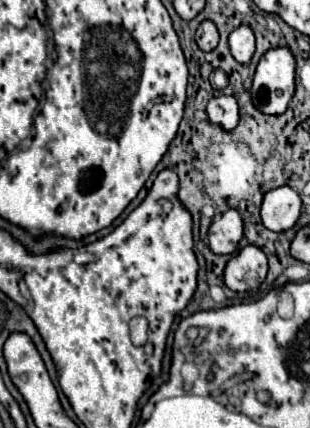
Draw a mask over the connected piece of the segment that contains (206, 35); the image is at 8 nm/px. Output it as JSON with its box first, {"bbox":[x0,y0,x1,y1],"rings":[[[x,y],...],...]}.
{"bbox":[195,20,219,52],"rings":[[[205,20],[205,22],[197,28],[195,42],[197,42],[197,46],[199,46],[203,52],[211,52],[211,50],[219,44],[219,32],[217,32],[215,24],[209,22],[209,20]]]}

